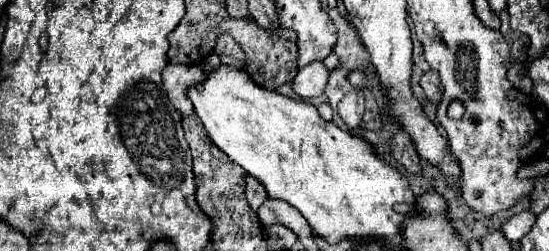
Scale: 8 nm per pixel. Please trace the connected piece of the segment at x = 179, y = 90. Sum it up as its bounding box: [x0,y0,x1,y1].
[163,64,205,114]

